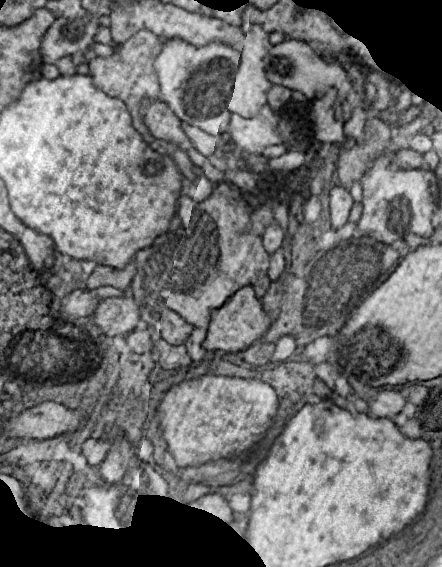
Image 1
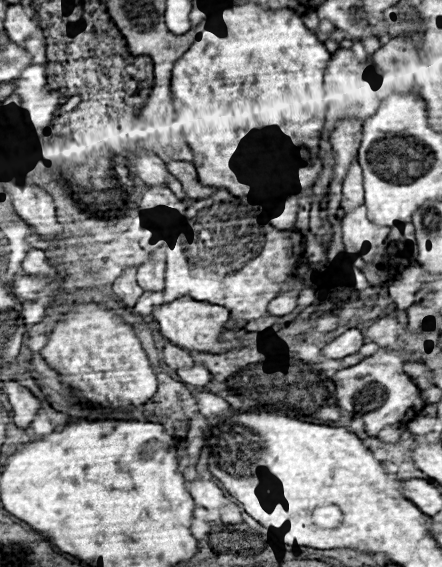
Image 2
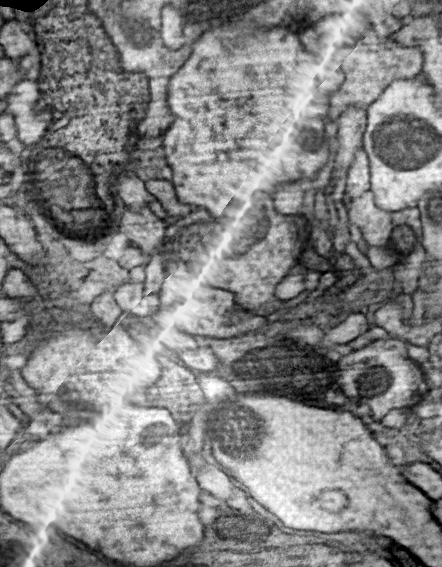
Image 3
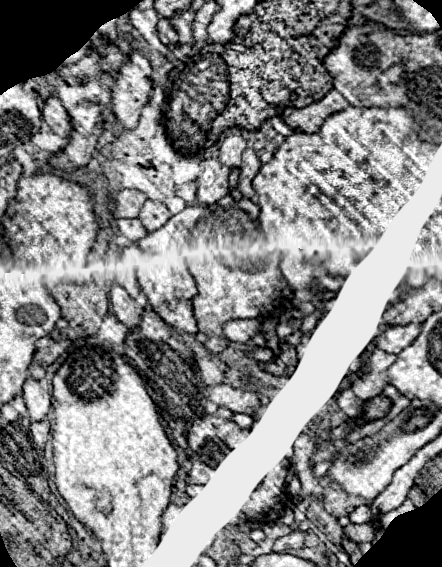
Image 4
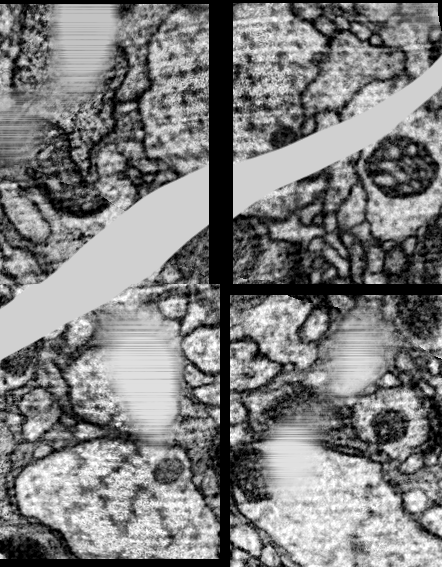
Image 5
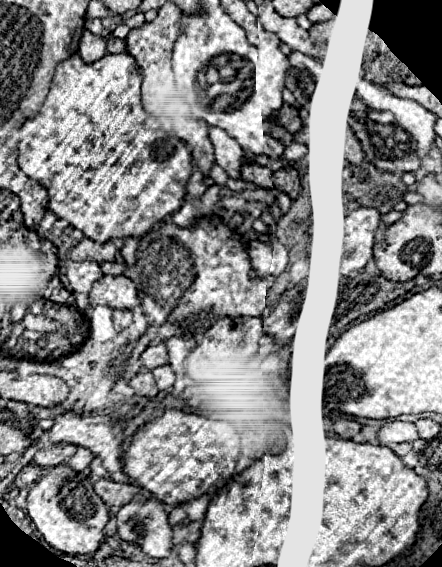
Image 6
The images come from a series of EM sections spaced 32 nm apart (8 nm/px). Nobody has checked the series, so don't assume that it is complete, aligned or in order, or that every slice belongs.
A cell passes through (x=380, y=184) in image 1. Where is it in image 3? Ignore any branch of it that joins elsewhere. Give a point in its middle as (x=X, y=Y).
(x=382, y=376)

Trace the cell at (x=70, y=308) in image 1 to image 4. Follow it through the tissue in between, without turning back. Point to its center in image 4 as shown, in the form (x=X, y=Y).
(x=230, y=153)

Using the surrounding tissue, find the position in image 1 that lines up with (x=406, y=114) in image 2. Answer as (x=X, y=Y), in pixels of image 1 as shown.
(x=175, y=59)

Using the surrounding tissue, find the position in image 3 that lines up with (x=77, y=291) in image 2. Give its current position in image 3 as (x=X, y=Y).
(x=56, y=310)

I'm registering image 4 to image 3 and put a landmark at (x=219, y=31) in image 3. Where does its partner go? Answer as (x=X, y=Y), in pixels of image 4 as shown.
(x=419, y=116)

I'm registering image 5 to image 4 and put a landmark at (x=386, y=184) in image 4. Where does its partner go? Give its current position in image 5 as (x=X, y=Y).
(x=248, y=59)

